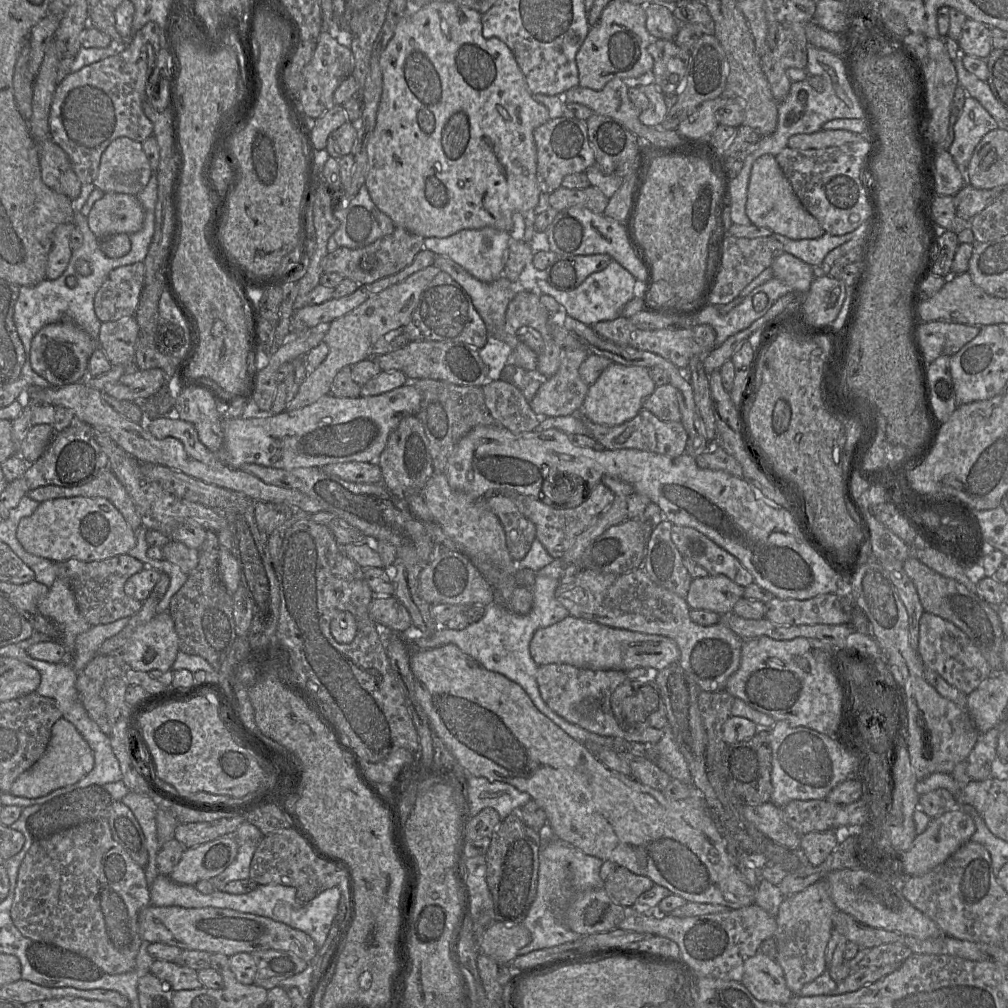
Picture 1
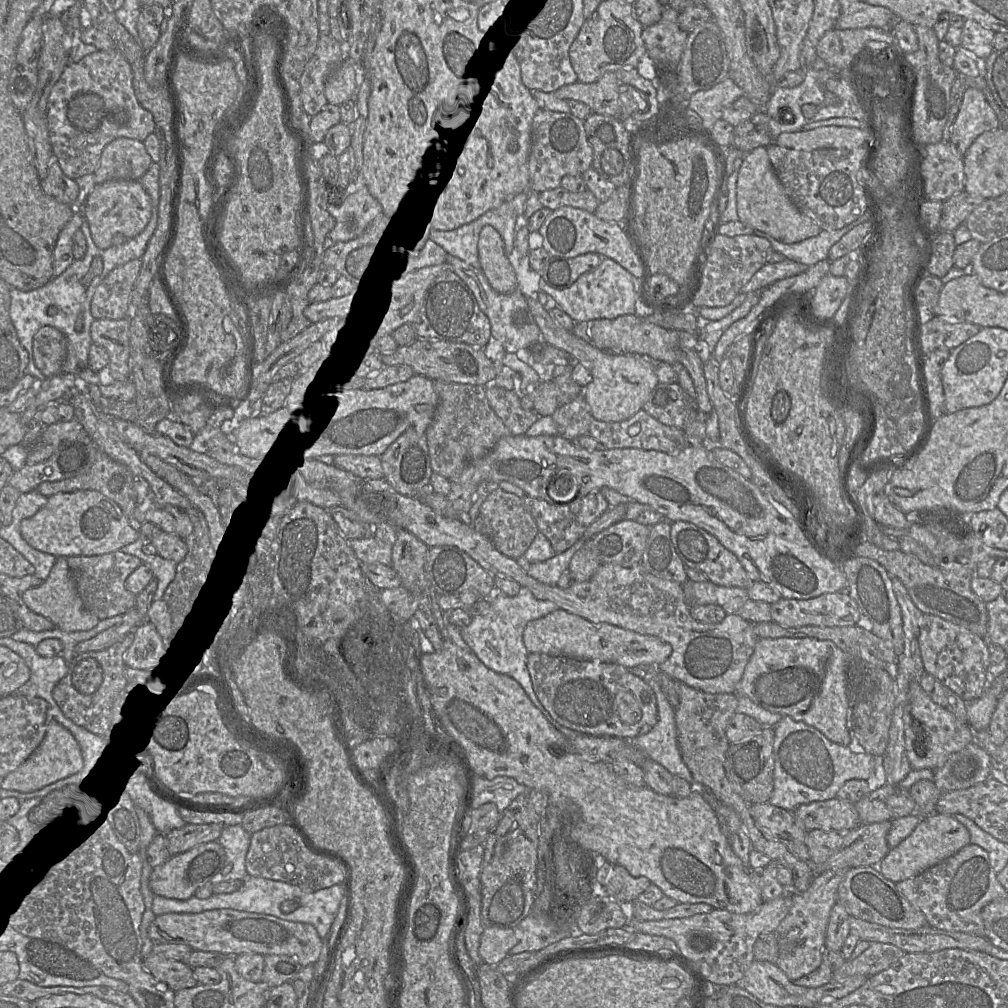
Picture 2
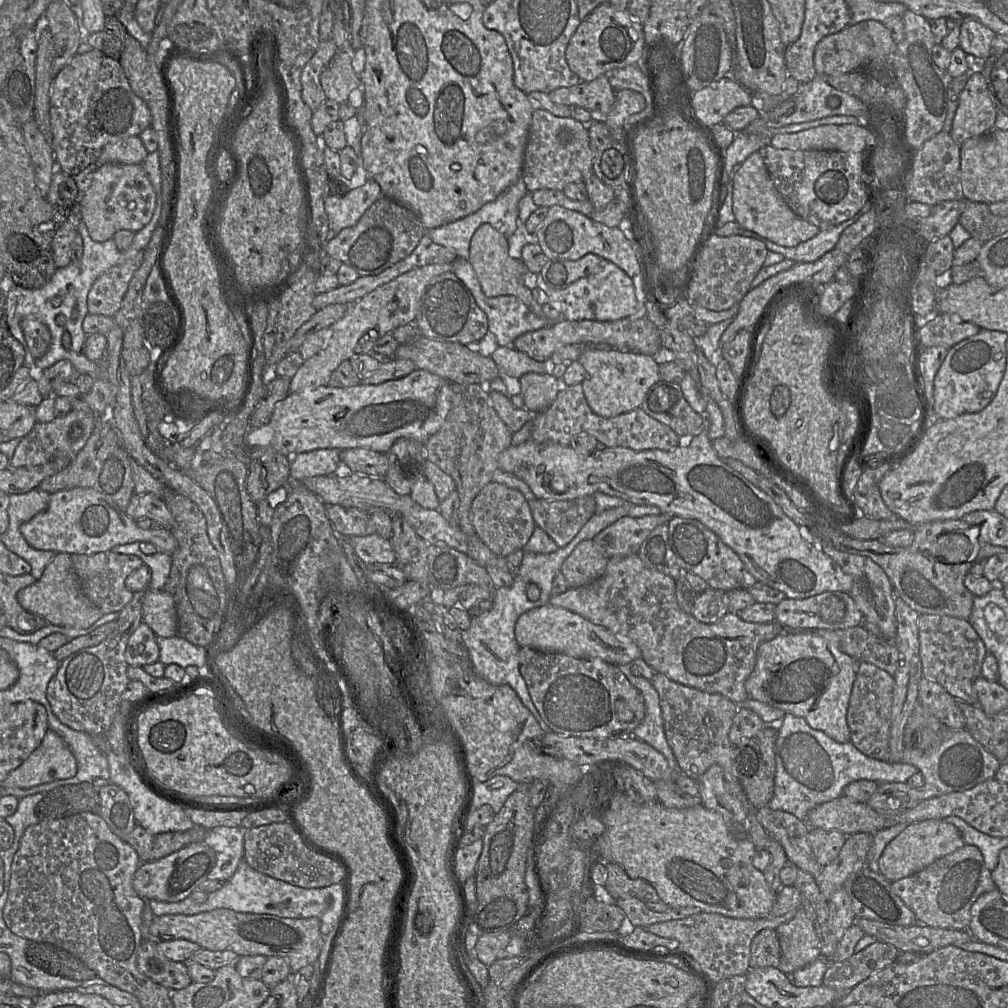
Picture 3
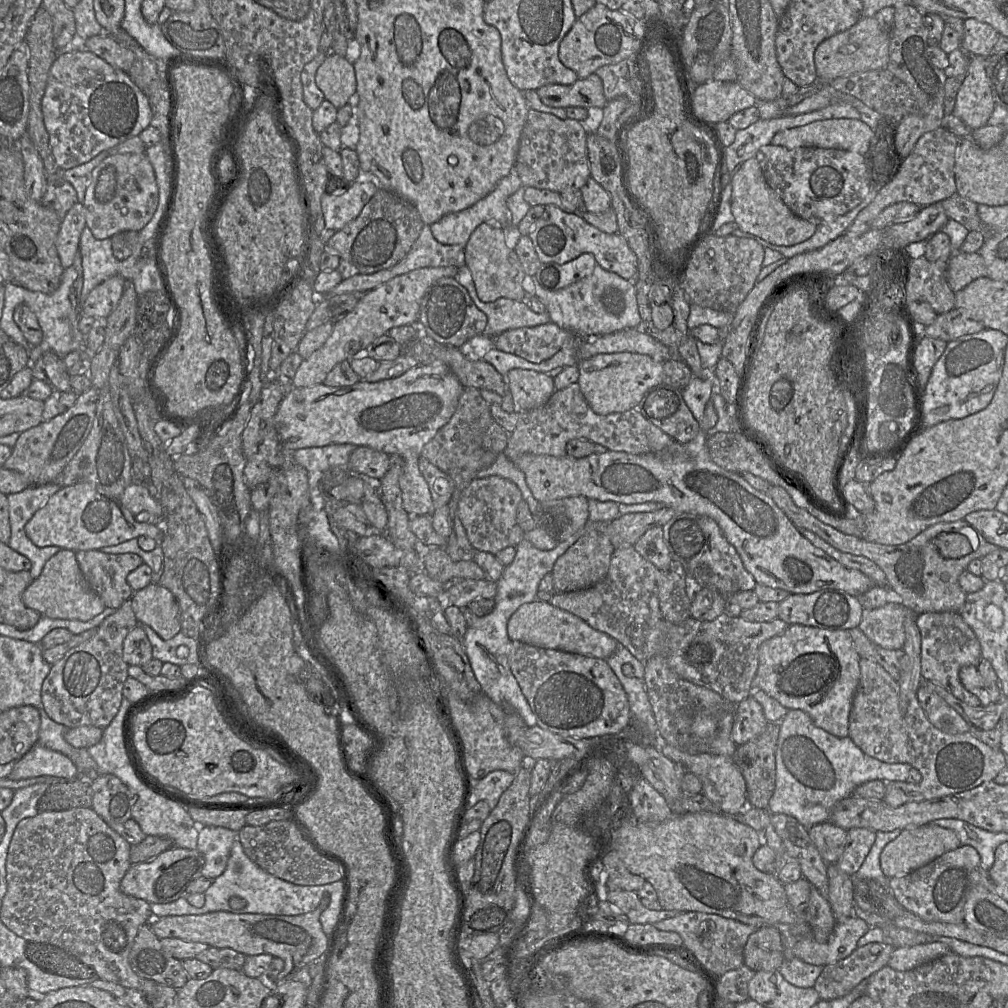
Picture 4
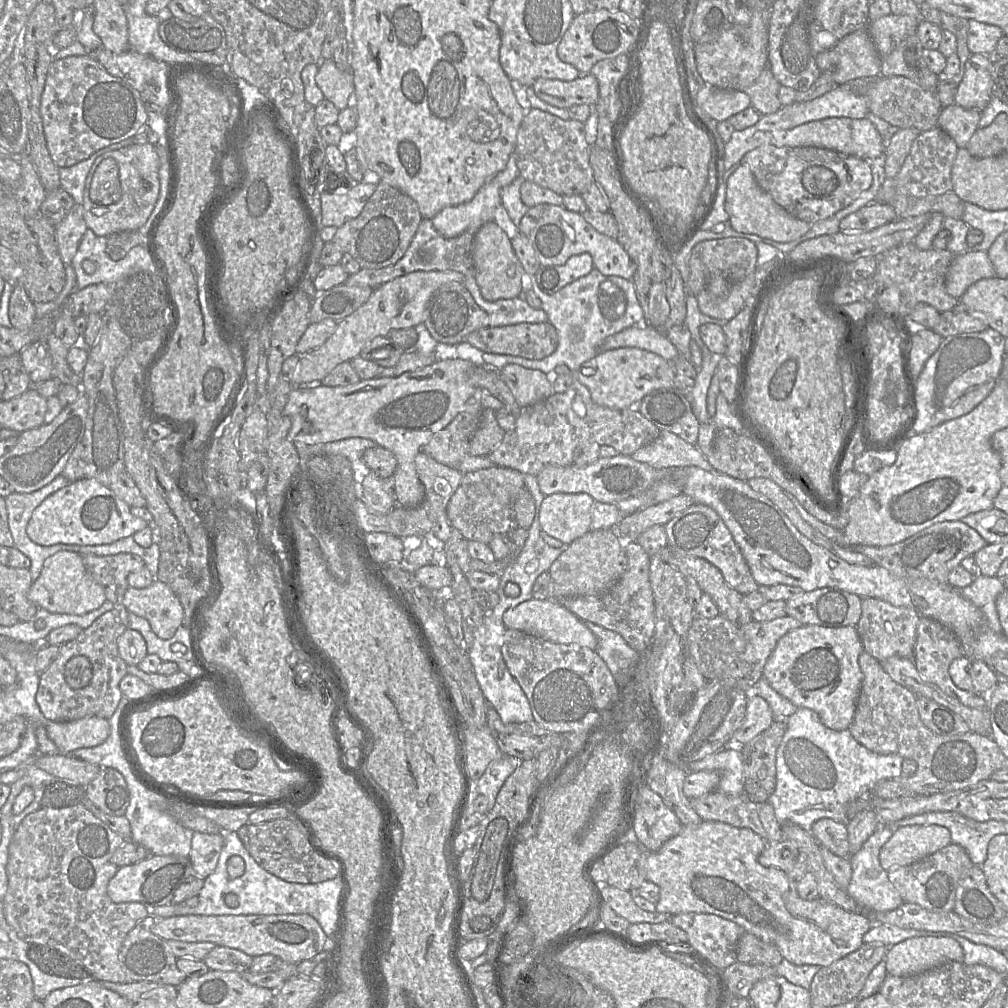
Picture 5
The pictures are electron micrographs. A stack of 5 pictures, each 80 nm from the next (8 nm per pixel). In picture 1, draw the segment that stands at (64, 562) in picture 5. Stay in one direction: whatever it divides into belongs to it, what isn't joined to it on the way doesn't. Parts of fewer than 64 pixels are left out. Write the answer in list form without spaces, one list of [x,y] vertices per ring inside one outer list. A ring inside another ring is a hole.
[[[57,577],[47,595],[38,602],[37,609],[43,616],[61,626],[62,637],[52,641],[63,643],[65,653],[61,662],[72,667],[75,637],[88,631],[92,626],[79,612],[69,582]]]

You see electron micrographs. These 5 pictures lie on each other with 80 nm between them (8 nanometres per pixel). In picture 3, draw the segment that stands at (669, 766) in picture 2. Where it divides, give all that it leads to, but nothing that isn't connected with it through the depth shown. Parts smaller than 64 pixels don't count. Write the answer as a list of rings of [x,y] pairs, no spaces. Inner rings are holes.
[[[624,664],[622,673],[642,694],[646,712],[643,721],[634,729],[632,736],[662,753],[675,773],[683,773],[665,736],[658,693],[650,680],[642,676],[632,675],[631,666],[633,665],[635,664]]]

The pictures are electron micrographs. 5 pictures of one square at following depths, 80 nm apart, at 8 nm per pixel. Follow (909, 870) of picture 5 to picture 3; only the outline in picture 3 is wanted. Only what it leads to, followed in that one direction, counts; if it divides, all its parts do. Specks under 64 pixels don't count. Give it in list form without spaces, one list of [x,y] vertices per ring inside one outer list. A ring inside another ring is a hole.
[[[964,845],[924,869],[891,882],[893,891],[915,914],[917,923],[934,928],[968,930],[972,904],[985,892],[996,889],[984,858],[974,845]]]

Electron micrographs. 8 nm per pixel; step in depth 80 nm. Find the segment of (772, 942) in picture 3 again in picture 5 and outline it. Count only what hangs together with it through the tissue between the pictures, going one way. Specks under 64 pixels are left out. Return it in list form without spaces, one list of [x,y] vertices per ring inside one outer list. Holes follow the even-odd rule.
[[[744,933],[737,943],[737,961],[749,965],[777,967],[783,957],[778,948],[753,934]]]

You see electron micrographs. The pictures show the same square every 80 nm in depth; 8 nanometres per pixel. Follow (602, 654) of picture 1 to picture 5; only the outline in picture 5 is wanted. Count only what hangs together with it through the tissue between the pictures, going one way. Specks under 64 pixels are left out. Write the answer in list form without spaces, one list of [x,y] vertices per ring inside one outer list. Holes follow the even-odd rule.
[[[531,599],[522,602],[504,613],[503,623],[506,629],[519,630],[554,643],[578,644],[594,651],[598,643],[596,636],[585,623],[556,599]]]

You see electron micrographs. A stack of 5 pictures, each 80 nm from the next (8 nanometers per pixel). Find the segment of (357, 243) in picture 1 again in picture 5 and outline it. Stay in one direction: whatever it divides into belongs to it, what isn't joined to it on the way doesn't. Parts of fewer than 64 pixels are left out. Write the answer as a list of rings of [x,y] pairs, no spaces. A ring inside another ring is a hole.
[[[362,182],[344,188],[338,184],[333,187],[334,192],[324,191],[320,196],[322,225],[340,227],[345,222],[356,218],[374,193],[376,186]]]

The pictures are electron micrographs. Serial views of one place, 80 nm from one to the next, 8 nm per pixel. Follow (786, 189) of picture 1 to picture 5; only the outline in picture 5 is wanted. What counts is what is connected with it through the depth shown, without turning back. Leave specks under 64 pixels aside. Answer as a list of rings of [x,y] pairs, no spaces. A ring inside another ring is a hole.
[[[740,162],[726,184],[725,210],[729,215],[730,225],[736,232],[787,243],[800,238],[811,228],[811,224],[789,214],[758,185],[748,164]]]

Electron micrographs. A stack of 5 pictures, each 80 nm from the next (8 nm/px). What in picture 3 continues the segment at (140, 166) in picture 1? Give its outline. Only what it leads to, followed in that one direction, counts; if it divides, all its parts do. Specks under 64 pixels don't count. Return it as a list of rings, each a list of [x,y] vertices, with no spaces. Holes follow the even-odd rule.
[[[130,136],[106,145],[95,163],[98,168],[107,163],[143,164],[147,155],[148,151],[139,136]]]

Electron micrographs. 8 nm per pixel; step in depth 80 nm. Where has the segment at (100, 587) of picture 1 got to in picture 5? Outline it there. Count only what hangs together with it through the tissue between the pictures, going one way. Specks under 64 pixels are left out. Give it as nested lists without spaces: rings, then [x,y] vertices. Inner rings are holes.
[[[119,553],[109,556],[80,555],[93,578],[103,587],[106,599],[121,604],[129,588],[128,575],[145,567],[136,554]]]

